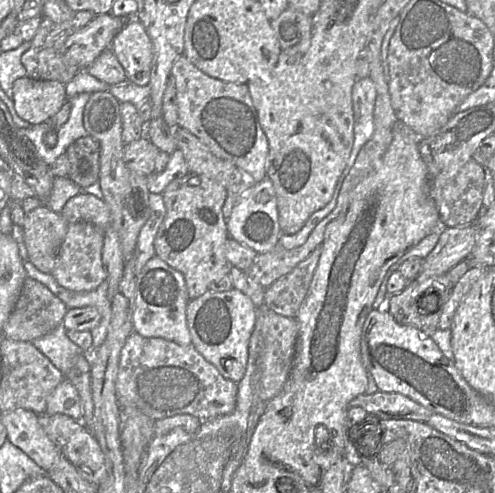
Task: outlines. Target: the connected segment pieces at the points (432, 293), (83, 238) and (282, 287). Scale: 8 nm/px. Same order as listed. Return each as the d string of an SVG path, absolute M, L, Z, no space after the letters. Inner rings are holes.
M448 274L430 278L417 277L410 281L403 291L390 295L389 312L398 323L414 326L431 336L439 329L439 320L444 306L451 295L453 286Z
M90 222L68 224L51 274L58 284L68 290L80 292L96 289L107 279L103 264L104 230Z
M320 245L291 272L268 286L265 292L265 307L278 314L296 318L308 293L321 253Z

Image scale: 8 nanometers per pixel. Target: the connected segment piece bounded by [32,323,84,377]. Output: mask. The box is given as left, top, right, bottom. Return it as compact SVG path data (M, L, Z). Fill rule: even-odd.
M63 323L50 333L33 340L32 343L64 377L72 367L74 359L84 353L68 338L67 329Z

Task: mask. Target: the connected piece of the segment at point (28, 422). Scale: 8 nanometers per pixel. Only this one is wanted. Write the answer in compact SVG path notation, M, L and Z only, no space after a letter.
M15 409L1 413L1 417L7 440L48 473L63 454L45 433L40 415L25 409Z

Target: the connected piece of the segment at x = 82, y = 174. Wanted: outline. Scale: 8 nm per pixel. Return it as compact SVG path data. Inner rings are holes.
M90 135L75 140L66 150L69 161L67 177L82 190L99 182L100 144Z

